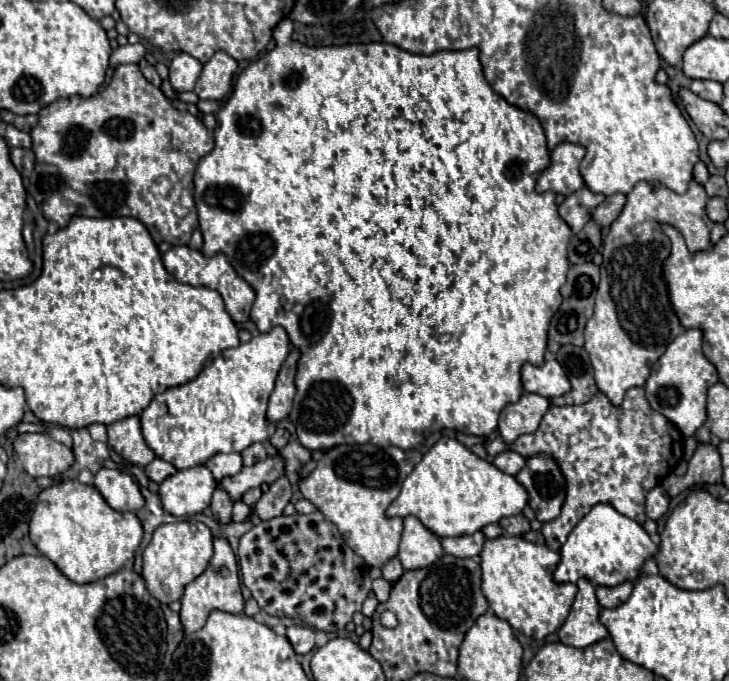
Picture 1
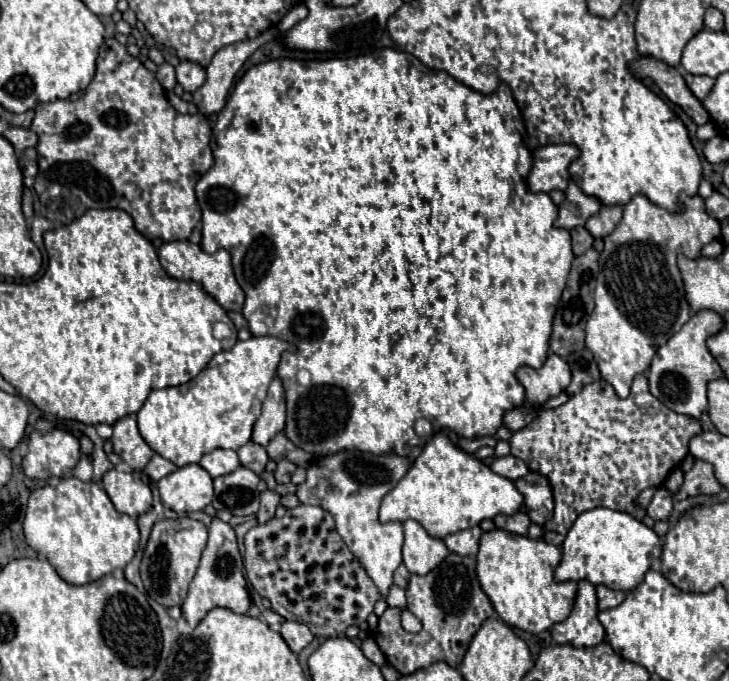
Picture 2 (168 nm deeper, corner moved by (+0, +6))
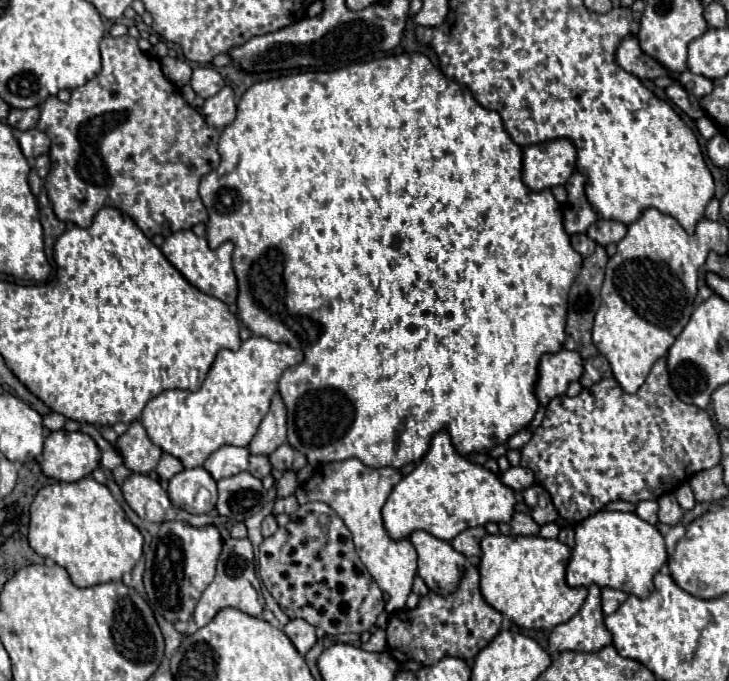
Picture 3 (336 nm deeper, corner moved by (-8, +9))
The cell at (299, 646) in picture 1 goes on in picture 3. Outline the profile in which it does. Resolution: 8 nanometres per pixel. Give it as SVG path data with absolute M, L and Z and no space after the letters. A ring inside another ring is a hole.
M305 619L289 621L283 631L301 655L305 655L315 645L315 627L309 625Z

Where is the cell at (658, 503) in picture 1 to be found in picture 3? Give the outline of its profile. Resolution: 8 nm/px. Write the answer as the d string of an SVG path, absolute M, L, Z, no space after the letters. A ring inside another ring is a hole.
M667 493L657 499L659 503L659 521L665 525L677 525L683 519L683 509L679 507L673 493Z

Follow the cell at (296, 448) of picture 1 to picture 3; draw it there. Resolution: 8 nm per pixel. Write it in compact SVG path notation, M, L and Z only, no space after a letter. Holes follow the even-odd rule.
M285 471L283 477L277 481L275 489L277 489L277 497L289 497L295 493L297 487L297 477L293 471Z

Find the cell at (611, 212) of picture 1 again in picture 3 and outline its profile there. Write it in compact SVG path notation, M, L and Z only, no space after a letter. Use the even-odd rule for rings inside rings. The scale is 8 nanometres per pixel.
M599 219L597 223L593 223L589 229L587 229L587 237L593 239L595 243L599 245L609 245L609 243L619 243L621 237L625 237L627 233L627 227L619 221L605 221L605 219Z

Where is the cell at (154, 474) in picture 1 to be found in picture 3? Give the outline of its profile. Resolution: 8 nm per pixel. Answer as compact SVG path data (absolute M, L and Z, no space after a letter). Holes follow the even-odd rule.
M163 453L161 461L159 461L159 465L157 465L157 475L159 475L161 479L171 479L173 475L181 473L183 469L185 469L185 467L183 467L183 463L181 463L177 457L173 457L173 455L169 455L169 453Z

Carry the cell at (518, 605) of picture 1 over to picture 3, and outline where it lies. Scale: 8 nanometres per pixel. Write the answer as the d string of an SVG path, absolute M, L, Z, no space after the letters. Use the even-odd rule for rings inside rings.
M485 535L479 545L483 551L479 563L481 595L515 625L525 629L553 629L581 609L587 589L569 587L565 581L565 569L571 557L571 549L565 543L539 535Z

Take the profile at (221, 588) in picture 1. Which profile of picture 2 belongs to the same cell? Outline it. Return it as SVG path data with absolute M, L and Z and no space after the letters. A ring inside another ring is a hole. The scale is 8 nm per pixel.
M213 516L211 526L209 526L207 548L203 550L197 574L193 576L193 580L189 584L189 592L187 592L187 598L181 606L181 610L183 610L183 618L187 620L187 624L191 628L195 628L205 618L205 614L211 608L217 608L217 606L229 608L237 614L247 614L249 606L251 606L251 600L249 600L247 582L245 582L245 576L243 576L243 560L241 560L239 548L237 548L235 532L227 522Z

